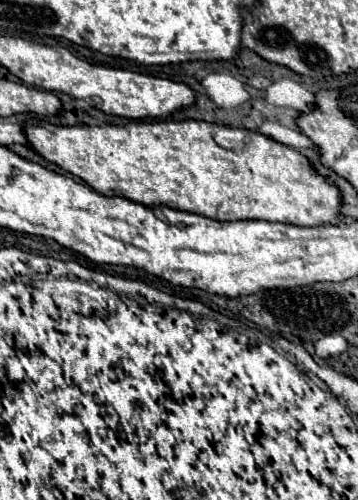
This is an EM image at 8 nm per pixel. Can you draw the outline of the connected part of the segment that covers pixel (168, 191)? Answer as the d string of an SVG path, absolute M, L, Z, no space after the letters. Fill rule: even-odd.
M154 121L154 123L128 123L124 127L120 125L108 125L108 127L96 127L96 125L78 125L78 127L60 127L52 123L30 123L24 127L28 145L40 153L46 161L60 165L64 171L80 177L84 183L88 183L92 189L106 197L122 195L124 199L134 199L134 203L166 203L166 207L178 207L178 211L194 211L196 215L206 215L208 219L218 219L218 221L238 221L238 219L264 219L264 221L284 221L290 225L322 225L322 223L340 223L342 221L342 191L330 183L326 177L322 177L316 167L300 155L296 149L290 149L258 131L242 129L242 127L226 127L226 125L216 125L216 123L206 123L206 121Z

